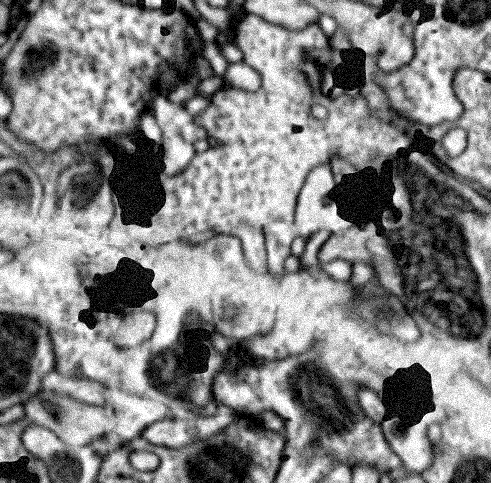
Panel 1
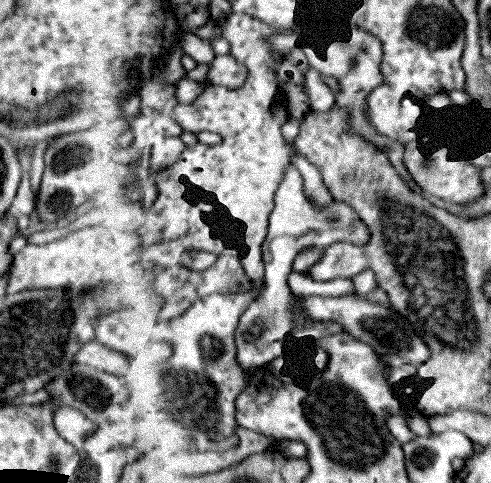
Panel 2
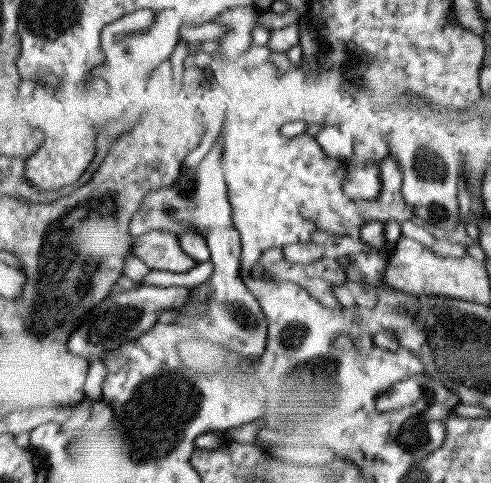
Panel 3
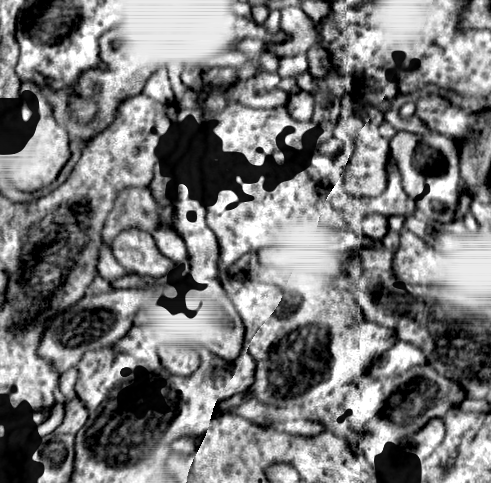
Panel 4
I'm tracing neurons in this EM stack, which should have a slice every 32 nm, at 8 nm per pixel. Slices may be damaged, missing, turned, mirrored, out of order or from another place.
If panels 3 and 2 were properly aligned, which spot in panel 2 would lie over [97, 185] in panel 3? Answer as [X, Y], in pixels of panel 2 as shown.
[404, 195]

